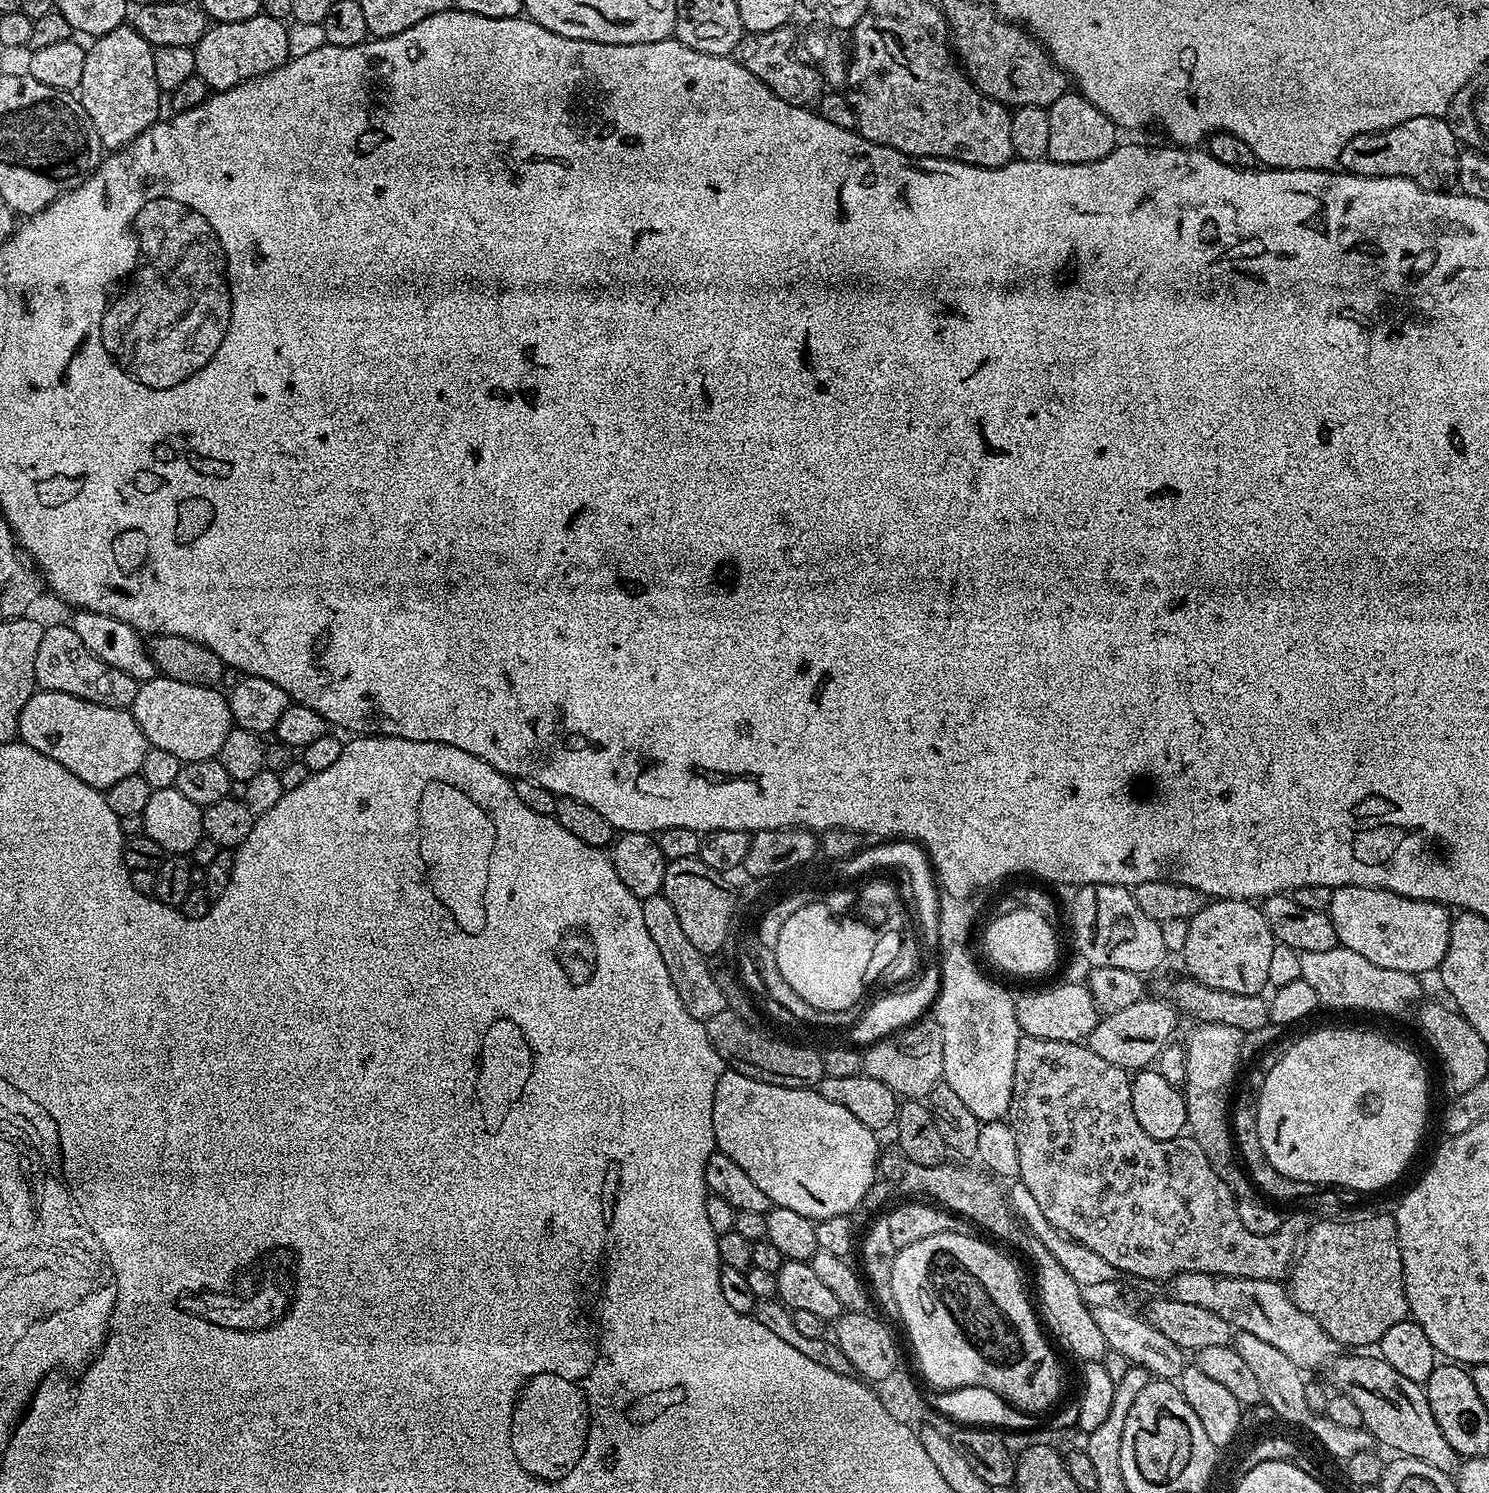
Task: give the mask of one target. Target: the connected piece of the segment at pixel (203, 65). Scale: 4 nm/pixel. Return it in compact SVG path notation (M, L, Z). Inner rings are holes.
M263 14L238 22L226 22L225 24L216 22L209 27L208 33L196 43L194 51L196 53L196 75L202 78L202 82L206 82L206 86L212 92L225 92L242 82L252 80L255 76L261 76L288 63L290 59L288 55L288 24Z

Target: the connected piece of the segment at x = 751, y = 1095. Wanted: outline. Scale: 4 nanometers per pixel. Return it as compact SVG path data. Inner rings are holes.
M725 1070L722 1074L722 1078L718 1078L718 1086L714 1090L714 1110L712 1111L712 1117L714 1118L714 1138L716 1139L717 1149L722 1154L734 1158L734 1162L738 1162L738 1166L742 1166L742 1170L746 1170L748 1177L766 1193L766 1198L770 1198L770 1202L775 1207L795 1210L796 1213L802 1214L806 1218L810 1218L814 1221L834 1218L835 1216L846 1216L861 1207L867 1192L877 1180L877 1133L873 1132L871 1128L862 1126L862 1122L858 1122L858 1118L854 1118L854 1114L850 1114L850 1110L845 1110L843 1106L838 1106L834 1102L829 1102L827 1098L822 1098L822 1094L816 1091L815 1088L774 1086L766 1082L758 1082L754 1078L746 1078L742 1074L731 1070Z

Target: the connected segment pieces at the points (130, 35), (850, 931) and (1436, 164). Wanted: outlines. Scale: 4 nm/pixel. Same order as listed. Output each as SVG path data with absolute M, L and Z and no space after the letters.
M127 23L118 26L118 30L110 30L110 34L95 37L86 48L86 66L82 66L78 98L86 114L90 114L94 130L98 130L101 149L119 150L134 142L138 134L162 116L162 93L158 78L154 78L152 44Z
M815 902L802 906L786 921L774 951L778 970L782 970L782 978L786 978L788 985L806 998L810 1006L835 1014L854 1007L866 994L866 978L872 972L880 947L882 941L868 928L852 924L852 917L836 920L836 916L824 912L820 902Z
M1427 116L1426 118L1410 118L1406 122L1396 124L1393 128L1384 128L1380 132L1367 132L1358 134L1342 146L1339 167L1350 174L1359 176L1397 176L1398 178L1410 178L1418 186L1422 186L1427 192L1442 192L1451 189L1456 184L1456 171L1458 170L1458 137L1451 123L1439 116Z

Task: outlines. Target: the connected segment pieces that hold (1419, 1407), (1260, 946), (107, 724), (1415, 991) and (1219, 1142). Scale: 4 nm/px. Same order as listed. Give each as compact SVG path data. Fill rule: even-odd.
M1368 1354L1337 1355L1330 1365L1332 1371L1331 1387L1339 1395L1351 1398L1362 1410L1364 1427L1376 1439L1377 1445L1385 1444L1393 1448L1393 1453L1400 1456L1413 1456L1415 1460L1426 1462L1443 1472L1454 1474L1460 1469L1462 1457L1446 1442L1446 1434L1434 1422L1434 1414L1430 1410L1428 1393L1421 1385L1410 1382L1410 1378L1402 1378L1394 1366L1390 1366L1379 1355Z
M1217 900L1205 903L1198 914L1188 921L1190 931L1186 937L1186 946L1182 953L1184 964L1188 967L1187 975L1218 990L1230 990L1230 994L1261 995L1269 987L1268 964L1274 955L1274 946L1277 944L1276 935L1270 930L1263 911L1250 900Z
M43 690L33 692L26 706L22 706L18 736L23 743L38 750L38 754L46 754L46 758L54 758L54 762L66 766L66 770L70 770L74 778L82 778L82 782L101 790L114 786L114 782L122 778L137 775L141 771L143 759L146 758L150 747L148 739L142 734L131 711L86 702L82 698L74 698L74 694Z
M1337 946L1334 950L1301 952L1301 980L1310 982L1314 994L1318 994L1321 1005L1328 1008L1357 1008L1360 1012L1385 1012L1392 1016L1404 1012L1420 996L1420 984L1415 975L1402 970L1386 970L1374 966L1362 954Z
M1222 1022L1197 1023L1195 1027L1188 1040L1183 1041L1186 1078L1182 1091L1188 1115L1187 1131L1198 1142L1198 1146L1202 1146L1204 1152L1228 1152L1228 1148L1236 1148L1232 1135L1230 1105L1234 1100L1232 1083L1235 1082L1236 1071L1240 1068L1244 1033L1234 1030L1234 1026L1222 1026Z

